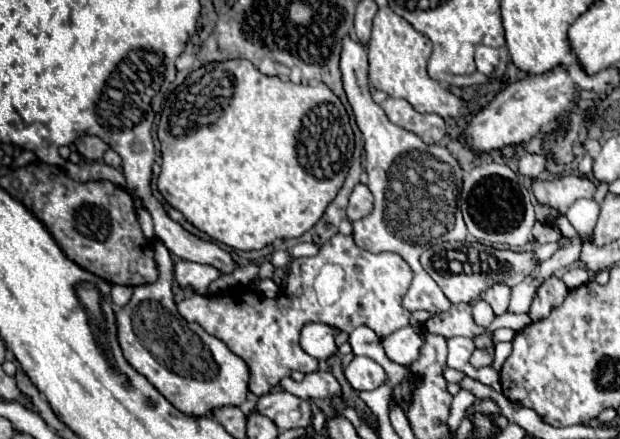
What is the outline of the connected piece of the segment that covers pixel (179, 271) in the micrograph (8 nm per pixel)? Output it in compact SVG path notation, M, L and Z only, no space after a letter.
M180 260L174 266L174 276L176 276L176 282L180 288L192 290L194 294L204 296L204 294L208 294L208 286L212 284L212 280L216 280L220 274L212 266Z

